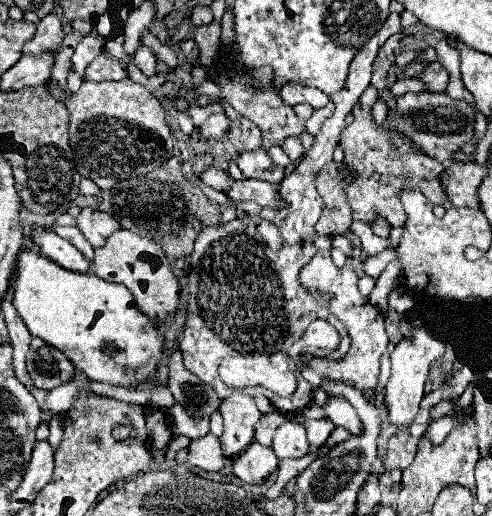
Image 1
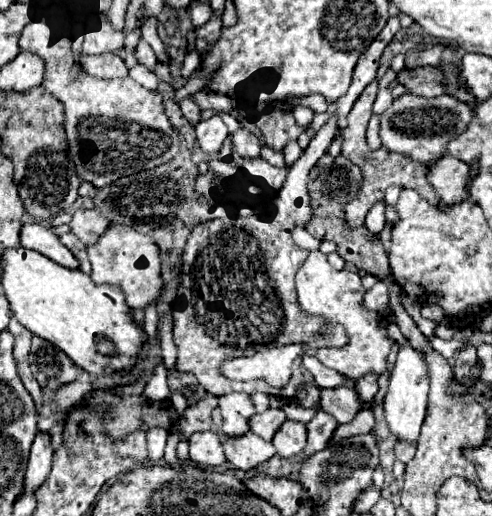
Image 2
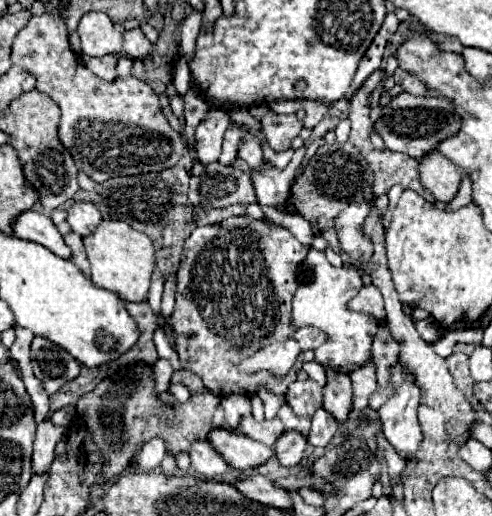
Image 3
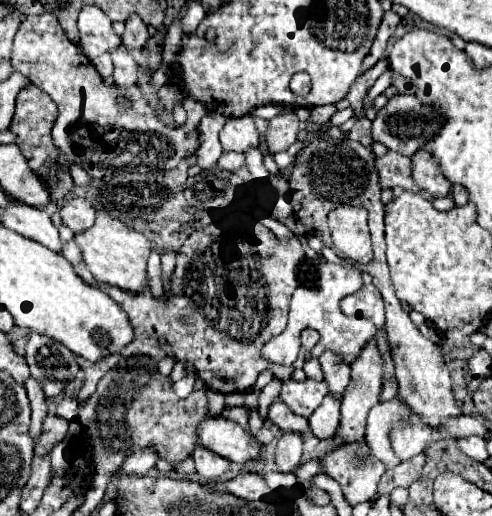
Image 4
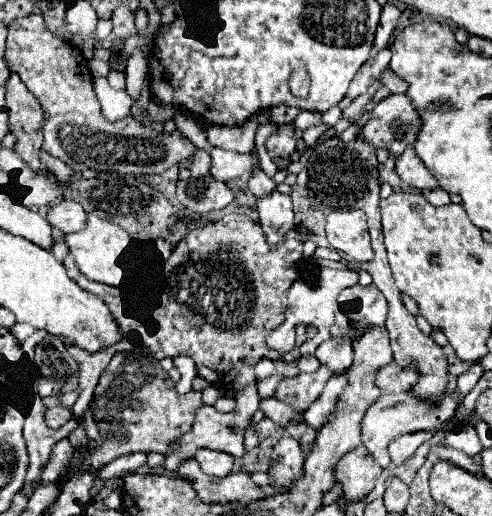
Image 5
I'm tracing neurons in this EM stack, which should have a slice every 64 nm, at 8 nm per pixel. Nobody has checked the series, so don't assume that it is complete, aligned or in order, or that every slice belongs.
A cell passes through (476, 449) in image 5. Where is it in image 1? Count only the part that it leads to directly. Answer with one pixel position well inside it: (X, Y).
(489, 473)

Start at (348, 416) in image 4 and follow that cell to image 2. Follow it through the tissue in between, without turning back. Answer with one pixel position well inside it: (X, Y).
(369, 387)

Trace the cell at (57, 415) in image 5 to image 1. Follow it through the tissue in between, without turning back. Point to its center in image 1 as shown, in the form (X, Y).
(40, 469)

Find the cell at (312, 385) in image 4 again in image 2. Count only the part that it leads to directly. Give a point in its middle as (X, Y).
(309, 397)

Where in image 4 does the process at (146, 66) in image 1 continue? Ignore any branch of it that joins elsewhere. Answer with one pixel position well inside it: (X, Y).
(136, 36)

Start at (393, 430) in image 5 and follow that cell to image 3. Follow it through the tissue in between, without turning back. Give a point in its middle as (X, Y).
(396, 465)

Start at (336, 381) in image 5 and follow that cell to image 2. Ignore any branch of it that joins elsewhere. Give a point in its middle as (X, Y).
(323, 426)

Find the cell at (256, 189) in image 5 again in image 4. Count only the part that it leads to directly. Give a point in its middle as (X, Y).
(255, 157)

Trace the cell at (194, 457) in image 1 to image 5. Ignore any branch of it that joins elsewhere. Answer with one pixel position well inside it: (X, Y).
(212, 463)

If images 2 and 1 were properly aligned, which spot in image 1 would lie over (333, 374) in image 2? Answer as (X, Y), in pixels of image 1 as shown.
(330, 377)

